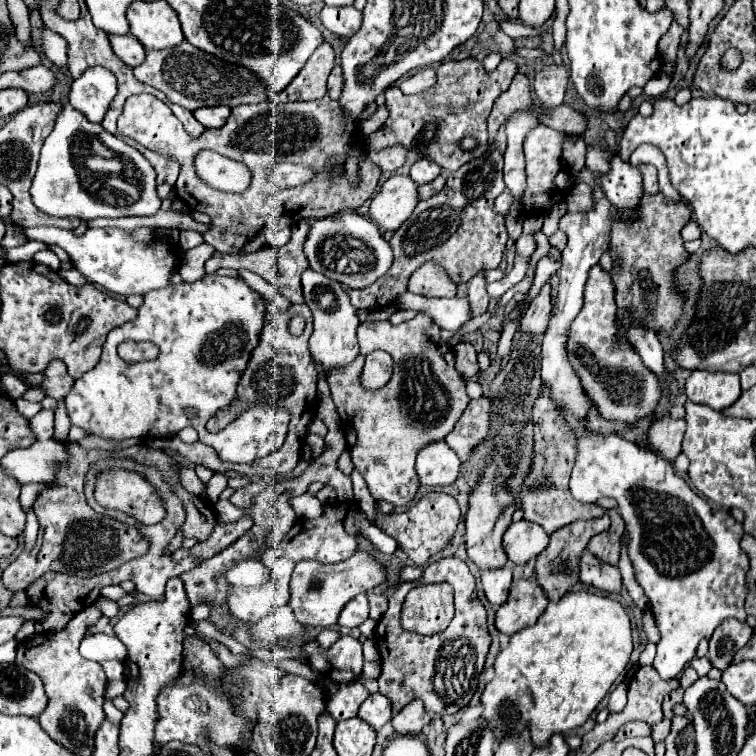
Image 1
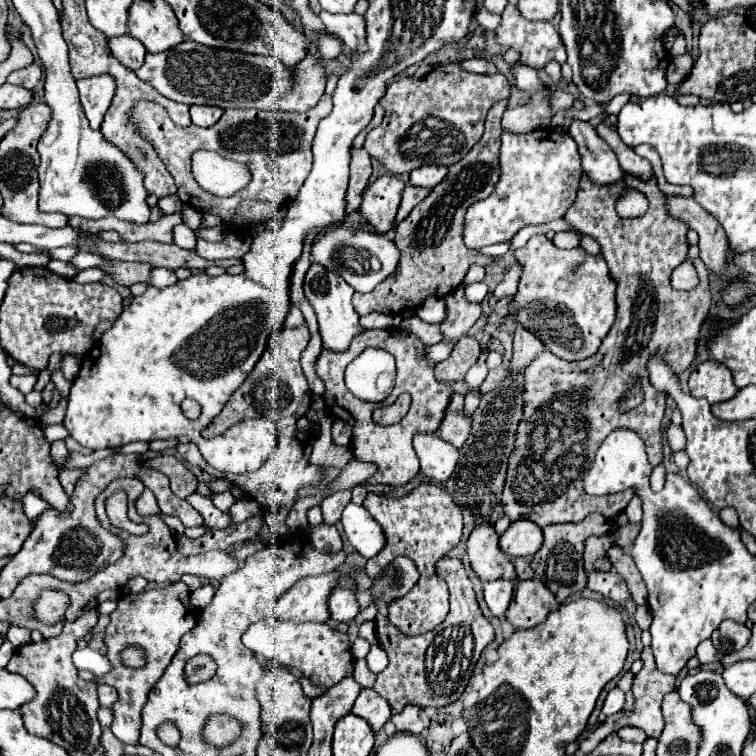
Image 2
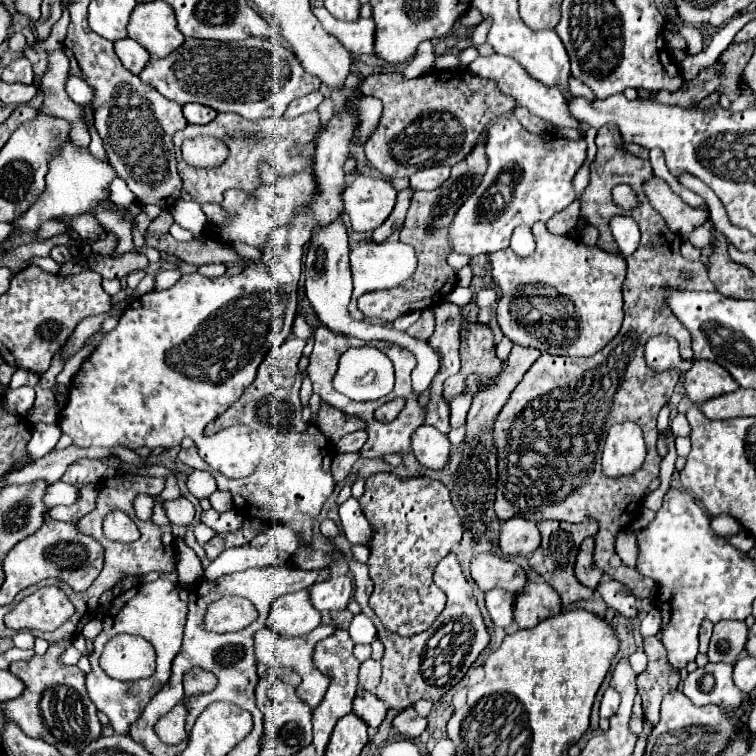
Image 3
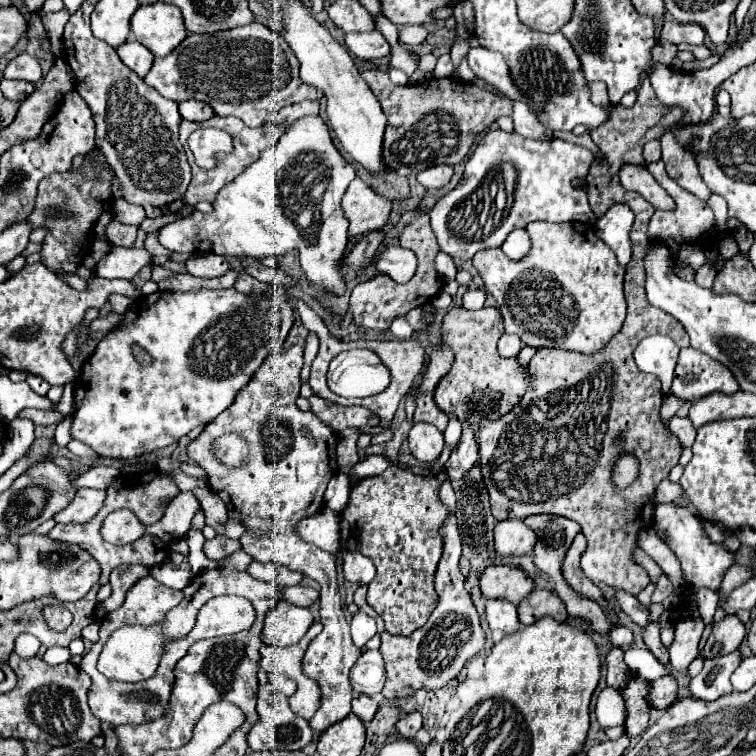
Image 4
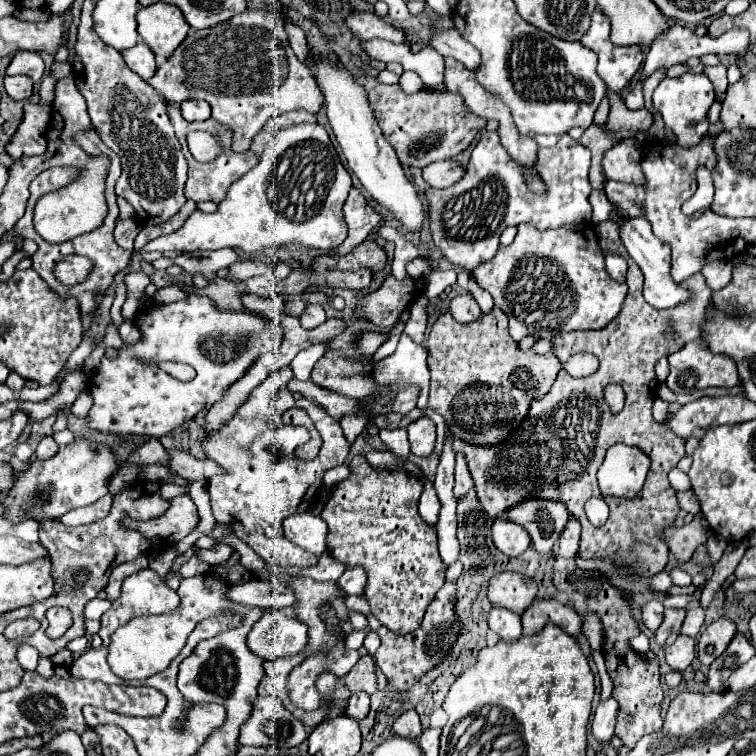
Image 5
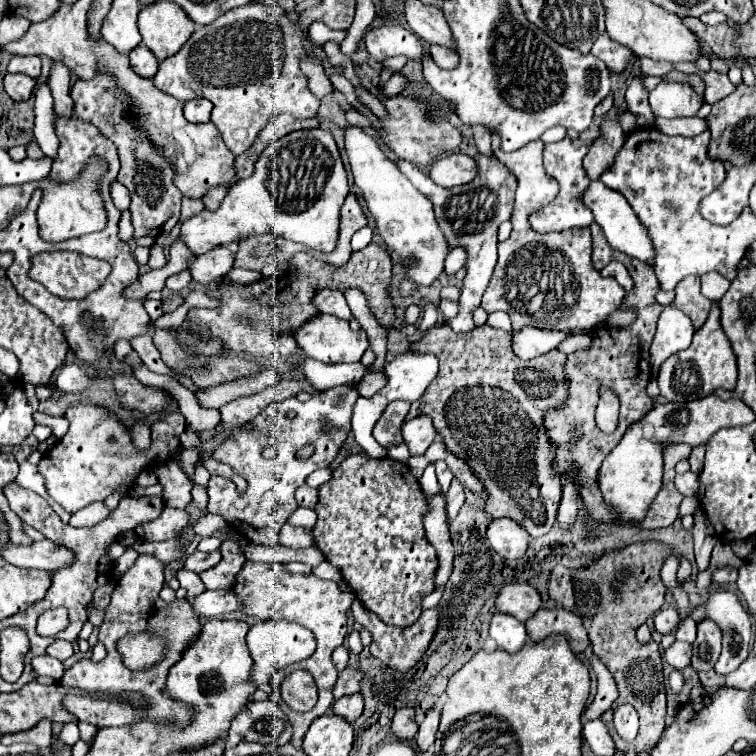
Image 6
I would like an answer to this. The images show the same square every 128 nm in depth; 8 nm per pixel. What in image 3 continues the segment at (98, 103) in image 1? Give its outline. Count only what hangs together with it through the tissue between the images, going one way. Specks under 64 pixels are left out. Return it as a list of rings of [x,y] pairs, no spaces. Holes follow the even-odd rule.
[[[70,76],[70,78],[68,78],[68,84],[66,84],[66,92],[68,92],[68,96],[70,96],[76,104],[92,106],[92,88],[90,88],[84,80],[80,80],[80,78],[76,78],[76,76]],[[90,124],[90,136],[92,136],[92,142],[90,142],[90,146],[88,146],[88,152],[92,152],[94,156],[100,156],[100,160],[104,160],[108,154],[106,154],[106,150],[104,150],[104,146],[102,146],[102,140],[100,140],[100,136],[96,134],[96,128]]]

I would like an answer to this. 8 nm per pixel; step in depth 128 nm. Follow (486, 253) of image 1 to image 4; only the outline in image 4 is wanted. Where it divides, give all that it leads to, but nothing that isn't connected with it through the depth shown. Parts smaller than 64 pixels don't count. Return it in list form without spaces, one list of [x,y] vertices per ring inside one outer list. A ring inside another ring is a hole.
[[[428,214],[412,220],[410,226],[406,226],[400,234],[402,240],[418,240],[418,270],[412,276],[412,280],[408,280],[406,284],[396,284],[394,280],[388,280],[388,276],[374,276],[366,282],[360,282],[354,290],[350,300],[354,300],[352,306],[352,322],[356,326],[362,326],[366,330],[376,330],[376,332],[386,332],[390,328],[390,324],[398,318],[408,314],[412,308],[418,308],[426,302],[430,302],[434,298],[434,294],[438,294],[438,290],[442,288],[442,278],[436,274],[434,270],[434,256],[440,252],[436,236],[430,228],[430,220]]]

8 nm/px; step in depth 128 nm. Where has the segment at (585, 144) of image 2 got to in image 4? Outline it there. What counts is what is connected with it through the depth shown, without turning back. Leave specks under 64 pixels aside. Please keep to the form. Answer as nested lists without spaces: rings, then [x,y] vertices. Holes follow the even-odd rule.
[[[478,46],[478,48],[470,48],[470,50],[468,50],[466,60],[468,60],[470,70],[472,70],[478,78],[482,78],[482,80],[494,84],[498,90],[502,90],[502,92],[504,92],[508,98],[512,98],[512,100],[528,102],[526,96],[522,96],[520,90],[514,86],[514,82],[512,82],[512,78],[510,78],[510,70],[508,70],[504,58],[502,58],[498,52],[490,52],[490,50]]]

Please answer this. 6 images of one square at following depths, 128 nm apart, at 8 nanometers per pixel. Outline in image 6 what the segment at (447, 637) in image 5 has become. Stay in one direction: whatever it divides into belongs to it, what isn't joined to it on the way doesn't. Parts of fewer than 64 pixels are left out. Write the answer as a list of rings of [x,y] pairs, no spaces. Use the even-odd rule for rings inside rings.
[[[354,600],[354,604],[352,604],[352,614],[354,614],[354,620],[360,622],[372,634],[372,644],[370,644],[372,656],[376,656],[378,660],[382,660],[390,668],[396,668],[396,670],[402,670],[402,672],[412,668],[420,660],[420,656],[424,654],[424,650],[428,648],[428,644],[430,644],[430,640],[432,640],[432,636],[436,632],[436,624],[438,624],[436,608],[422,612],[420,620],[416,624],[408,626],[408,628],[396,628],[396,626],[384,624],[374,612],[366,610],[358,600]]]

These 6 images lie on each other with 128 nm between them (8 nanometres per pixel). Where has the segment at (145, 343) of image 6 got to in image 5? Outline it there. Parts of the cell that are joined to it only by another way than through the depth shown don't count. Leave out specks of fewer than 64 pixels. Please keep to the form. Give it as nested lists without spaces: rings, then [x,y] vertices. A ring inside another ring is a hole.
[[[124,322],[124,324],[120,326],[120,336],[122,336],[122,340],[124,340],[126,344],[136,344],[136,342],[142,340],[140,330],[138,330],[136,324],[132,324],[132,322]]]

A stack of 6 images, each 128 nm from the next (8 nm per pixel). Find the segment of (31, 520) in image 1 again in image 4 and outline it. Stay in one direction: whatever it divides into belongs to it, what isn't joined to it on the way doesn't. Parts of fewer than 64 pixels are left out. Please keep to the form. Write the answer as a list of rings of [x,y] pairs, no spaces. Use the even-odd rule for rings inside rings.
[[[94,466],[90,468],[86,474],[82,474],[76,480],[76,488],[98,488],[98,490],[106,490],[108,484],[120,474],[118,468],[114,466]]]

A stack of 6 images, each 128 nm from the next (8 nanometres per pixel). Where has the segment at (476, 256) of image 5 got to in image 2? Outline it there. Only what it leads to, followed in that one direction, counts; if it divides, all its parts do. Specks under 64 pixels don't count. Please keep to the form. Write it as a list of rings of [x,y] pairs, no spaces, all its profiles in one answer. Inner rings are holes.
[[[538,128],[536,132],[526,134],[514,134],[508,130],[502,130],[500,136],[500,180],[496,182],[496,188],[492,194],[484,200],[478,200],[472,204],[466,212],[464,220],[464,244],[470,250],[478,250],[482,246],[508,242],[520,228],[524,226],[540,226],[552,220],[558,220],[564,216],[564,212],[572,206],[572,200],[578,192],[580,182],[580,152],[576,148],[576,142],[562,130],[556,128]]]

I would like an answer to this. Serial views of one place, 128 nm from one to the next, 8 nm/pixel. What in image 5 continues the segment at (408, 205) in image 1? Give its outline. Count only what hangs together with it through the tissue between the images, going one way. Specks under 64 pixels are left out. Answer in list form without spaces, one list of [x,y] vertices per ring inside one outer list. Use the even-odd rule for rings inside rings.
[[[358,188],[350,190],[343,205],[343,215],[348,227],[348,236],[344,244],[334,250],[336,256],[346,256],[348,252],[352,252],[380,224],[380,214],[368,206],[366,198],[360,194]]]

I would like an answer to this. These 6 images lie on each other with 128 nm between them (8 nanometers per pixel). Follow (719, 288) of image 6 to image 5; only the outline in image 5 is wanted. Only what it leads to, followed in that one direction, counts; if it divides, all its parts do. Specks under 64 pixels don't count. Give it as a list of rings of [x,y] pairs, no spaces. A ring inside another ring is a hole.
[[[712,262],[706,268],[702,268],[702,276],[706,278],[706,284],[712,292],[726,286],[732,280],[732,264],[730,262]],[[700,338],[688,342],[682,350],[670,354],[668,362],[670,362],[670,374],[666,378],[666,384],[674,394],[684,394],[690,390],[702,390],[708,386],[732,388],[740,382],[740,376],[736,372],[736,362],[728,360],[726,356],[708,352],[708,348],[704,348],[704,344],[700,344]]]

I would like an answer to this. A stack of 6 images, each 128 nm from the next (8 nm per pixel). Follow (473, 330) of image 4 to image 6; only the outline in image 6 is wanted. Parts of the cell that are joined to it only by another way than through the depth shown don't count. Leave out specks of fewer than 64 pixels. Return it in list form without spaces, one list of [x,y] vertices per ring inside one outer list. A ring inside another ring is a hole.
[[[438,324],[422,334],[410,344],[416,352],[434,354],[440,360],[440,372],[428,386],[428,392],[420,400],[412,402],[408,420],[420,414],[428,414],[434,420],[436,432],[444,438],[446,448],[464,458],[472,468],[472,474],[484,484],[488,500],[484,502],[484,512],[492,518],[512,518],[516,520],[532,538],[546,534],[558,510],[562,498],[562,482],[554,472],[556,446],[548,440],[548,430],[544,428],[544,412],[550,408],[562,408],[568,400],[568,378],[564,378],[566,356],[560,350],[552,350],[534,360],[520,360],[512,352],[512,334],[492,328],[488,324],[476,326],[468,336],[458,336],[446,324]]]

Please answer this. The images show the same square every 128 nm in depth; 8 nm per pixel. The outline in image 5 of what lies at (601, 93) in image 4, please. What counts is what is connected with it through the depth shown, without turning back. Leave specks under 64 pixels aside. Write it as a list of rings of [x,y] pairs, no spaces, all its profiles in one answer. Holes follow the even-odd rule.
[[[610,90],[606,96],[610,98],[610,116],[608,116],[606,124],[590,126],[580,138],[580,144],[592,152],[590,184],[594,188],[604,188],[604,182],[606,182],[606,178],[600,172],[602,152],[606,152],[614,142],[618,142],[622,138],[632,138],[640,132],[646,134],[654,124],[654,116],[646,108],[632,112],[624,106],[622,98],[616,92]]]

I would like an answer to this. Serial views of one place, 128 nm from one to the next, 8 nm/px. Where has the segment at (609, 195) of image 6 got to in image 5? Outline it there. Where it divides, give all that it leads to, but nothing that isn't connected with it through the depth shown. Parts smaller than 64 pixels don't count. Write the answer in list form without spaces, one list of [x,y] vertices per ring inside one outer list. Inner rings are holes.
[[[592,190],[590,194],[590,204],[592,204],[592,222],[600,224],[604,220],[612,218],[614,212],[614,204],[608,200],[608,196],[604,196],[604,190]],[[618,218],[618,226],[620,226],[620,240],[628,252],[628,256],[640,266],[640,270],[644,272],[644,298],[650,306],[654,308],[672,308],[680,302],[684,302],[688,298],[688,292],[678,286],[676,282],[672,282],[670,278],[670,246],[660,242],[648,220],[646,218]]]

